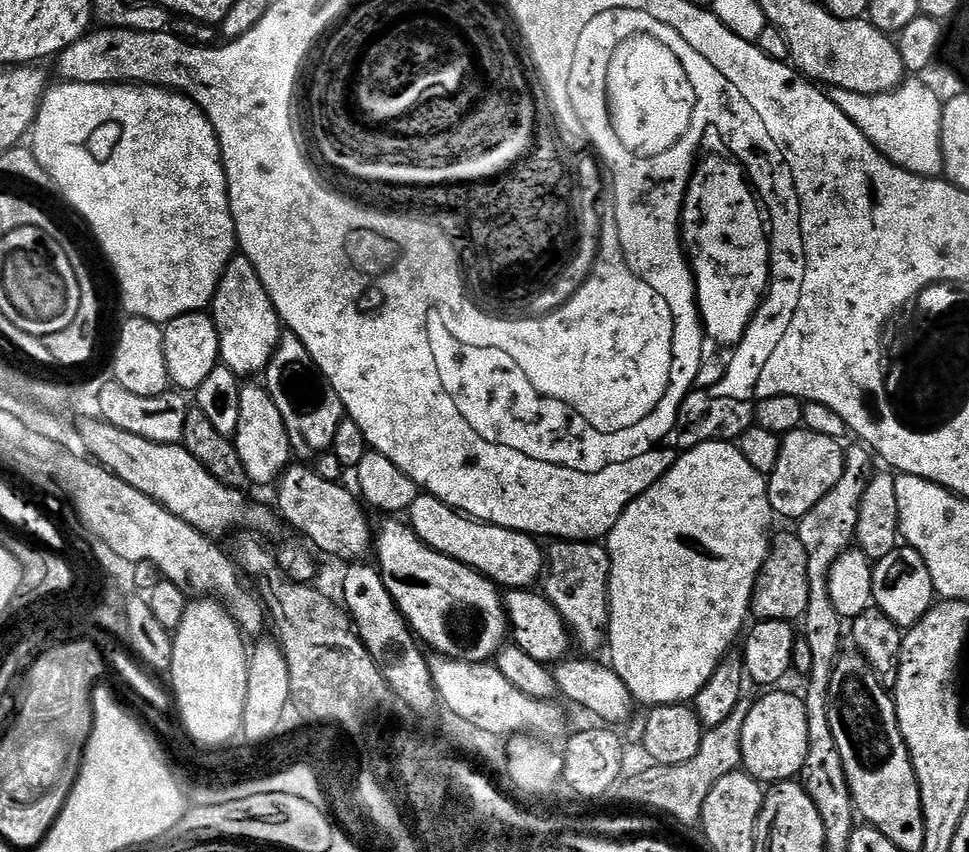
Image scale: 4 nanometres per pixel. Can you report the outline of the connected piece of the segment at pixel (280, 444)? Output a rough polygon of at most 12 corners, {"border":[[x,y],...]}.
{"border":[[241,383],[234,443],[249,481],[275,485],[294,453],[263,383]]}

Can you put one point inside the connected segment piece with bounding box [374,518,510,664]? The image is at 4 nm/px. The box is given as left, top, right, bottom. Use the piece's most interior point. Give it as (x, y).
(460, 613)

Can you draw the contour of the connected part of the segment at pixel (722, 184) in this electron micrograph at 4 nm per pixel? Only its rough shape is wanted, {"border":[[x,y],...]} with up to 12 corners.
{"border":[[743,164],[688,183],[680,239],[711,343],[765,298],[770,232]]}

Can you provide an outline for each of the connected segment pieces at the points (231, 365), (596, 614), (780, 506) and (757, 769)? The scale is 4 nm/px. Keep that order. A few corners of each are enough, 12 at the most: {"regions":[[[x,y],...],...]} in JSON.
{"regions":[[[243,254],[210,305],[220,358],[256,378],[280,345],[280,315]],[[556,540],[543,595],[581,653],[608,631],[603,543]],[[784,435],[767,477],[777,517],[799,522],[834,490],[839,439]],[[768,690],[742,726],[742,768],[761,782],[801,775],[808,711]]]}

